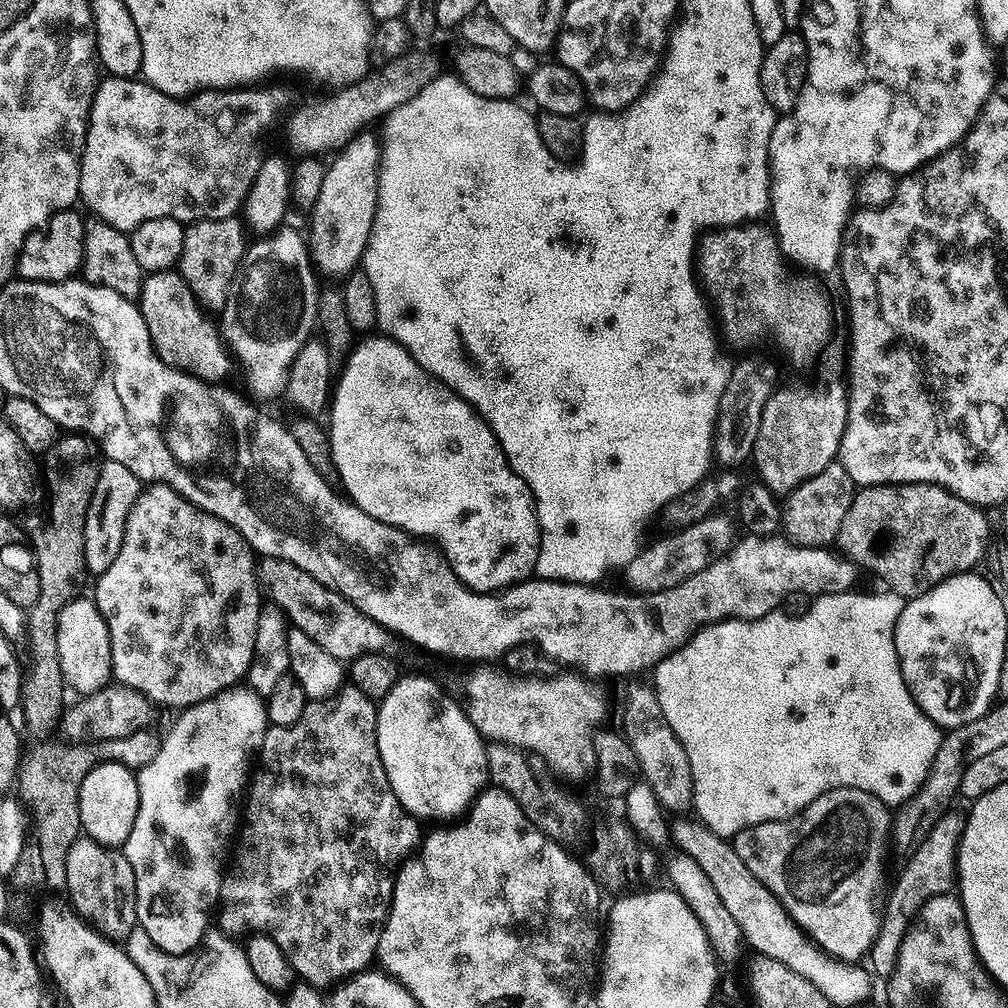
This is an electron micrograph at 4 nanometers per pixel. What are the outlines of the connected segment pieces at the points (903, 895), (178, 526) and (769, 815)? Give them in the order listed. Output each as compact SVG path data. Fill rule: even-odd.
M946 812L937 815L931 828L911 849L912 857L905 862L904 870L897 878L896 886L888 898L888 909L883 909L880 933L876 935L876 943L873 944L870 953L870 961L872 960L870 968L877 977L879 977L878 975L884 976L884 978L891 977L898 962L900 947L922 908L932 898L947 896L953 891L956 876L956 850L960 845L965 817L961 813L959 816L956 812Z
M148 484L134 502L134 510L130 510L130 518L126 518L126 534L122 538L122 550L118 550L118 558L101 576L95 577L96 593L94 599L102 618L106 622L106 630L110 630L110 658L112 659L112 680L117 685L129 688L144 696L149 705L161 704L164 708L183 710L209 700L228 688L237 687L247 677L250 662L254 658L254 636L258 634L258 618L262 607L262 589L256 578L258 560L248 543L226 522L214 518L214 514L206 514L198 506L194 506L186 498L182 498L170 486L165 484Z
M891 590L860 591L830 594L823 597L822 602L813 603L801 614L777 610L757 620L727 618L709 622L692 632L679 648L669 652L654 665L650 680L656 689L658 706L662 706L662 714L666 714L666 722L670 722L678 742L682 742L682 750L686 750L686 759L690 762L692 808L700 823L714 830L714 834L731 838L755 824L785 820L810 806L814 798L835 788L866 790L866 794L874 794L874 798L886 805L904 806L915 797L912 796L915 792L917 795L927 784L934 756L938 754L942 729L922 711L918 702L914 702L902 678L894 646L894 630L904 609L905 597Z

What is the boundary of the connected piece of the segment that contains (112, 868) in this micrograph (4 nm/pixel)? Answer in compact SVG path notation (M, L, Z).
M80 835L70 846L70 854L66 854L66 878L63 887L68 888L67 899L76 913L87 924L91 924L97 932L101 932L108 940L127 941L128 935L138 927L136 923L136 887L134 886L134 866L124 857L120 848L107 848L86 835Z

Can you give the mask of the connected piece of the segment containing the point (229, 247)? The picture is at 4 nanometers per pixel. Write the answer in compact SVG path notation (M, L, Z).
M239 215L217 220L193 220L185 227L178 271L186 286L190 286L192 293L209 313L219 313L226 306L230 286L250 243L249 237L244 237L244 232L246 224Z

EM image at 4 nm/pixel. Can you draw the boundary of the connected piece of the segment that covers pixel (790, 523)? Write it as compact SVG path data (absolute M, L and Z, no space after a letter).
M839 462L826 466L822 474L814 474L814 478L802 482L793 492L787 493L782 504L783 535L793 544L811 548L835 545L838 530L842 530L842 518L846 518L846 510L850 510L850 502L856 497L857 491L858 486L852 481L850 474L846 474L846 470Z

